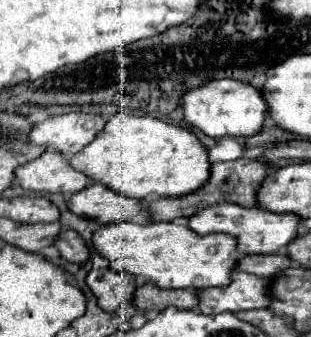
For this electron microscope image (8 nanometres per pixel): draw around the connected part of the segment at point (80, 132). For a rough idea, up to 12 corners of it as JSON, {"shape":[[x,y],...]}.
{"shape":[[64,113],[36,123],[28,143],[64,157],[86,147],[106,119]]}

